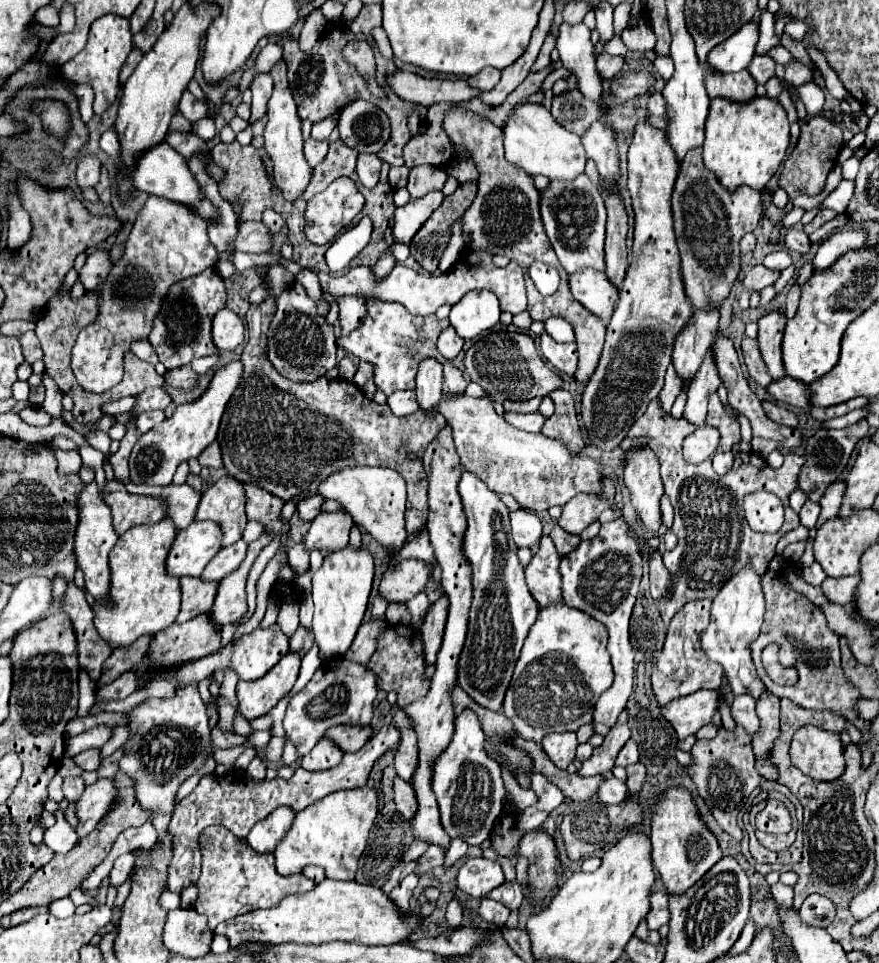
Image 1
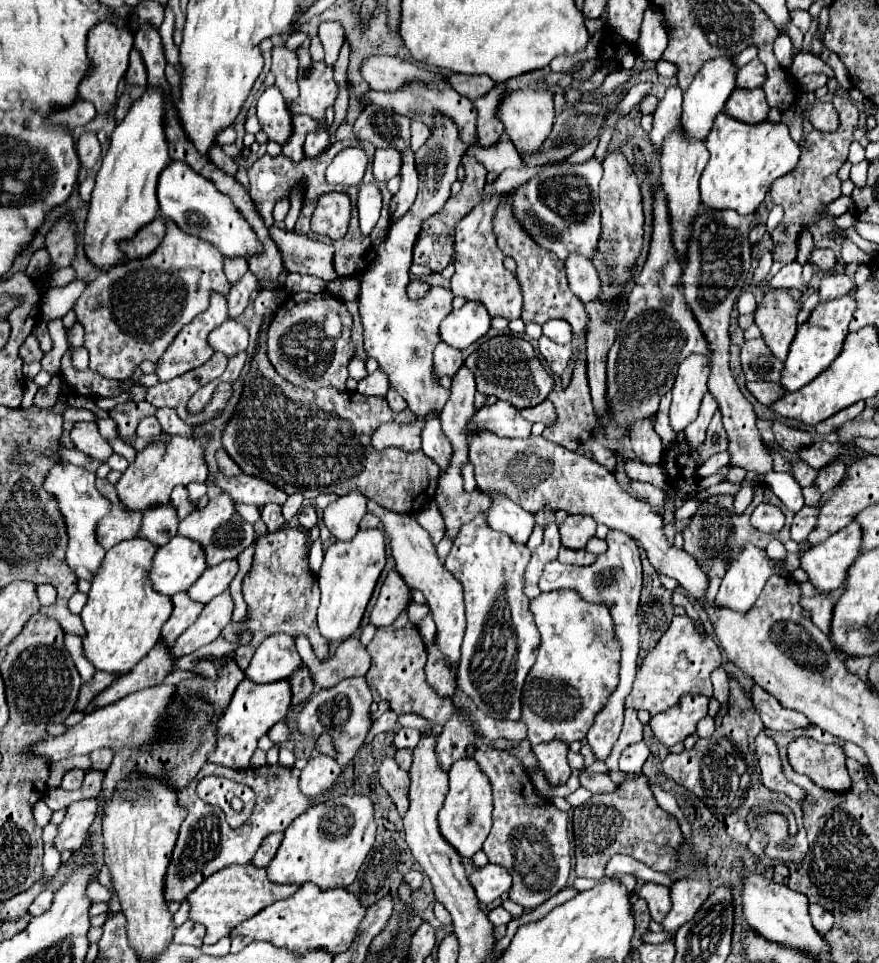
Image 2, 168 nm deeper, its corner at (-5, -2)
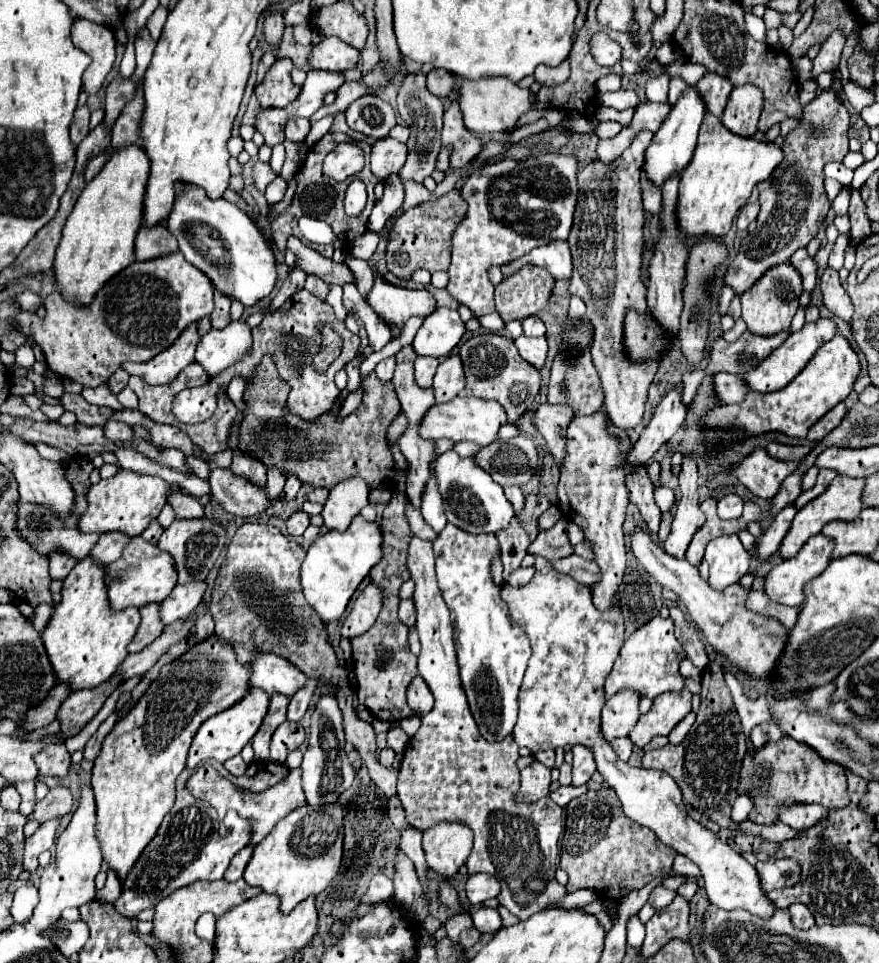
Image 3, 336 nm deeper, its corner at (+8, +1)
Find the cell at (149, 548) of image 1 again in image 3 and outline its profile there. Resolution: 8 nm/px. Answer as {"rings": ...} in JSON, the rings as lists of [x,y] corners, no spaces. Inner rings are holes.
{"rings":[[[90,555],[82,559],[64,579],[62,601],[56,605],[42,641],[58,683],[66,681],[72,689],[92,689],[110,679],[128,657],[128,645],[140,623],[140,609],[126,607],[114,611],[106,591],[106,565],[96,563]]]}

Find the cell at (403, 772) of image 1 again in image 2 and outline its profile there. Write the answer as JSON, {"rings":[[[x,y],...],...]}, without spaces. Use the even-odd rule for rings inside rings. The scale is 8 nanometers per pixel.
{"rings":[[[403,748],[403,750],[397,750],[397,752],[395,752],[395,762],[397,762],[403,770],[409,770],[409,768],[411,768],[411,758],[413,758],[413,750],[409,750],[409,748]]]}

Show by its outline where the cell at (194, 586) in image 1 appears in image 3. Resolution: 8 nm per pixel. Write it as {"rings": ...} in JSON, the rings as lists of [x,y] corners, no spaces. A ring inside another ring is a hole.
{"rings":[[[150,603],[150,605],[142,607],[140,613],[142,613],[142,621],[138,627],[138,635],[130,643],[130,653],[142,651],[164,631],[164,623],[160,619],[160,603]]]}

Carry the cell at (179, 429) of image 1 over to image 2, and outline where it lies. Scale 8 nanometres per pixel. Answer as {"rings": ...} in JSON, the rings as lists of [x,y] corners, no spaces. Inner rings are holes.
{"rings":[[[169,436],[169,444],[155,444],[145,448],[137,454],[135,462],[123,472],[119,482],[115,484],[117,496],[127,512],[145,512],[151,506],[161,506],[169,502],[169,496],[175,486],[187,486],[191,482],[205,482],[207,480],[207,466],[203,458],[203,448],[207,438],[183,438],[183,436]]]}

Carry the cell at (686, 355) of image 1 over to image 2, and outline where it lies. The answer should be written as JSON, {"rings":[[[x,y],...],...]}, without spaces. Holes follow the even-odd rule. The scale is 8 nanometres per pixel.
{"rings":[[[691,354],[679,366],[679,374],[673,386],[673,402],[669,410],[671,428],[675,432],[683,432],[687,424],[691,424],[697,418],[701,398],[707,392],[707,374],[709,364],[707,356],[703,354]]]}

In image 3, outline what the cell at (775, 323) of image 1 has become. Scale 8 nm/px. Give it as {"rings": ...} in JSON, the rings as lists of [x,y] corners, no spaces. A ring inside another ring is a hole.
{"rings":[[[790,263],[772,267],[770,271],[766,271],[766,275],[762,275],[762,279],[758,279],[758,283],[754,283],[754,287],[750,287],[748,291],[742,293],[742,297],[740,297],[742,319],[746,321],[746,325],[752,333],[762,335],[762,337],[770,337],[770,335],[788,331],[790,321],[798,309],[800,293],[802,293],[802,279],[794,271],[794,267],[790,267]]]}

